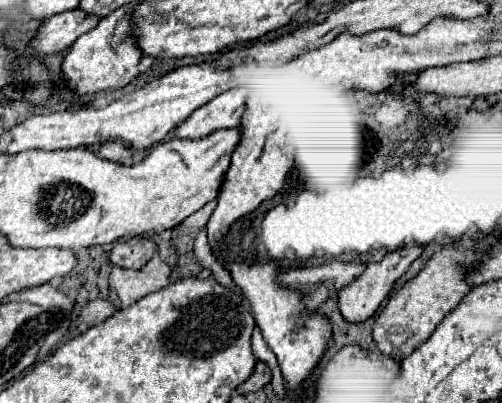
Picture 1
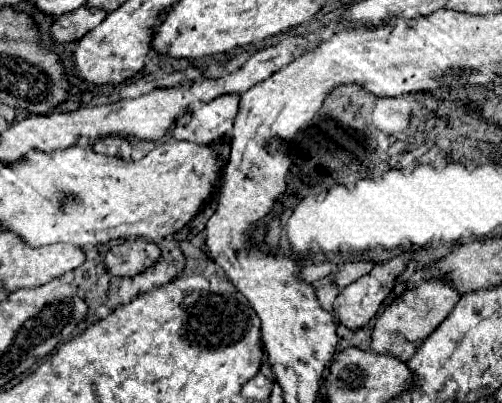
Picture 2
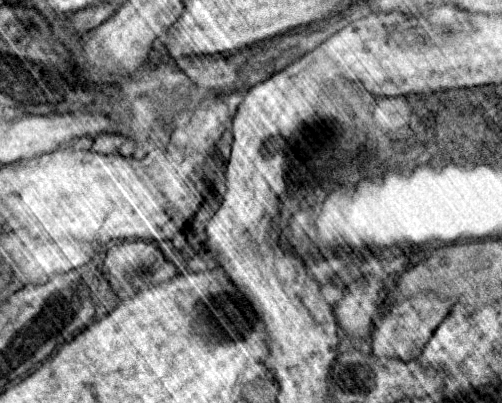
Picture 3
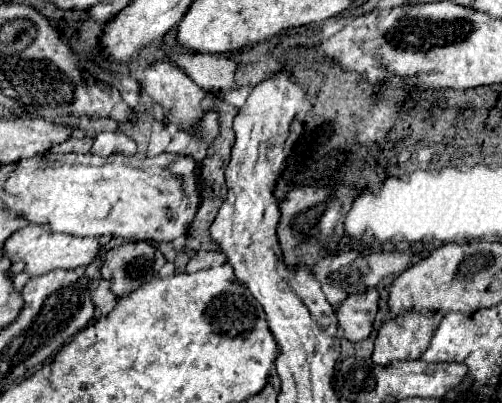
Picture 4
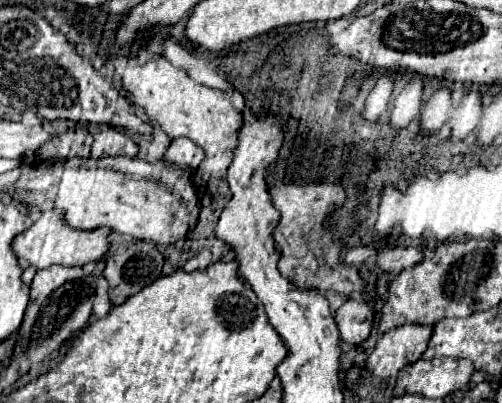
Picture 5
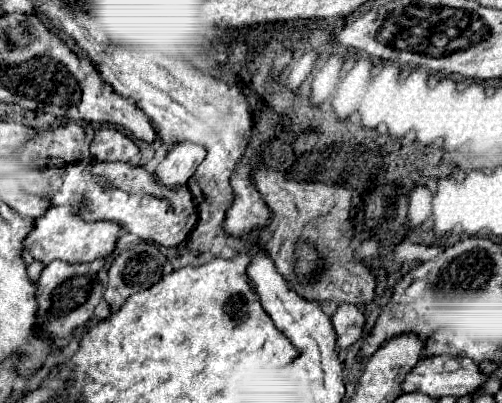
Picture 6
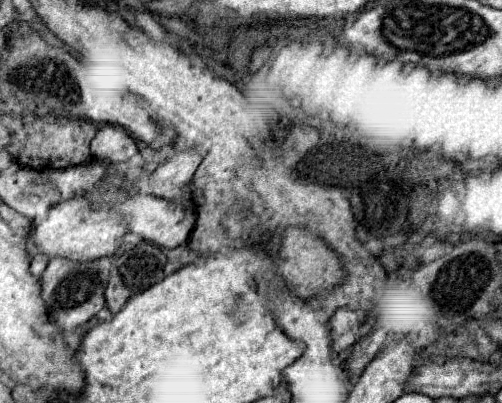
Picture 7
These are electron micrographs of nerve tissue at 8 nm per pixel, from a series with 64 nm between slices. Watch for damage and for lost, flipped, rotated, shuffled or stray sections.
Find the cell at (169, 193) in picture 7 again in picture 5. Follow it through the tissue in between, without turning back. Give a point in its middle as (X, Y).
(185, 153)

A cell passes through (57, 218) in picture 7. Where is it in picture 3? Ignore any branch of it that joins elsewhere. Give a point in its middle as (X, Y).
(31, 261)

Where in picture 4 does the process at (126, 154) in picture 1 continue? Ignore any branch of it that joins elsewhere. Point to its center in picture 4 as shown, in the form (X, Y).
(106, 143)

